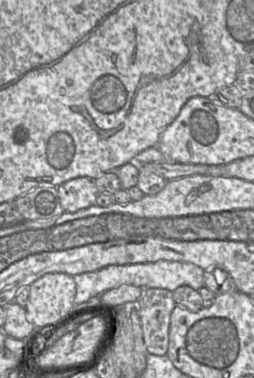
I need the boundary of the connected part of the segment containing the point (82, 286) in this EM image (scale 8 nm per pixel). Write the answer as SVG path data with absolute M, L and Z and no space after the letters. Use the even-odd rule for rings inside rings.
M168 260L127 265L109 265L97 271L73 276L76 283L75 304L82 304L95 296L100 296L104 292L118 288L121 285L134 285L143 289L163 288L172 292L180 286L190 286L198 291L205 286L204 272L203 268L191 262Z

